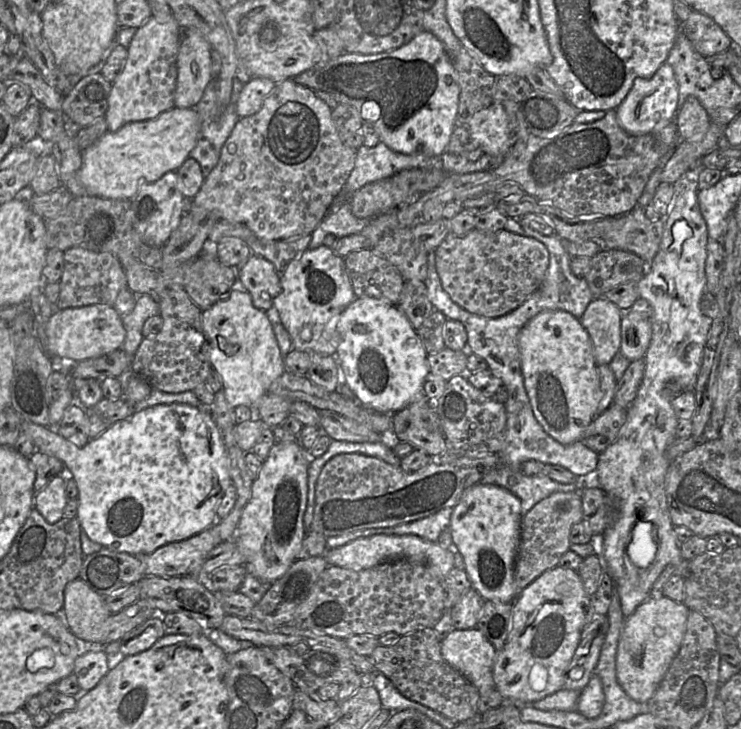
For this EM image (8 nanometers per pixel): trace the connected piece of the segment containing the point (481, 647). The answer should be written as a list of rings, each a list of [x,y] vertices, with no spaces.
[[[477,629],[451,631],[440,644],[441,655],[478,690],[487,694],[496,689],[493,666],[496,650]]]

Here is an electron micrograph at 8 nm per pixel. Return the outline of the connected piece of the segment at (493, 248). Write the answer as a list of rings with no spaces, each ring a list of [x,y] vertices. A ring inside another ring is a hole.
[[[504,228],[496,232],[474,229],[463,236],[449,233],[435,249],[435,264],[441,284],[453,302],[470,313],[497,318],[516,309],[540,286],[549,266],[549,252],[538,240]]]

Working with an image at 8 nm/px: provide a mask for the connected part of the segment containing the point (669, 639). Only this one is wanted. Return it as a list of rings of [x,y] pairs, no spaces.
[[[652,595],[624,619],[616,654],[616,675],[623,690],[637,702],[647,703],[677,655],[686,631],[689,608],[662,595]]]

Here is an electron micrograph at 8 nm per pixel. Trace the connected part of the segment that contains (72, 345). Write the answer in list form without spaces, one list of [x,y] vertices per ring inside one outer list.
[[[110,305],[55,309],[46,324],[45,334],[48,354],[66,363],[77,363],[121,349],[126,337],[122,316]]]

